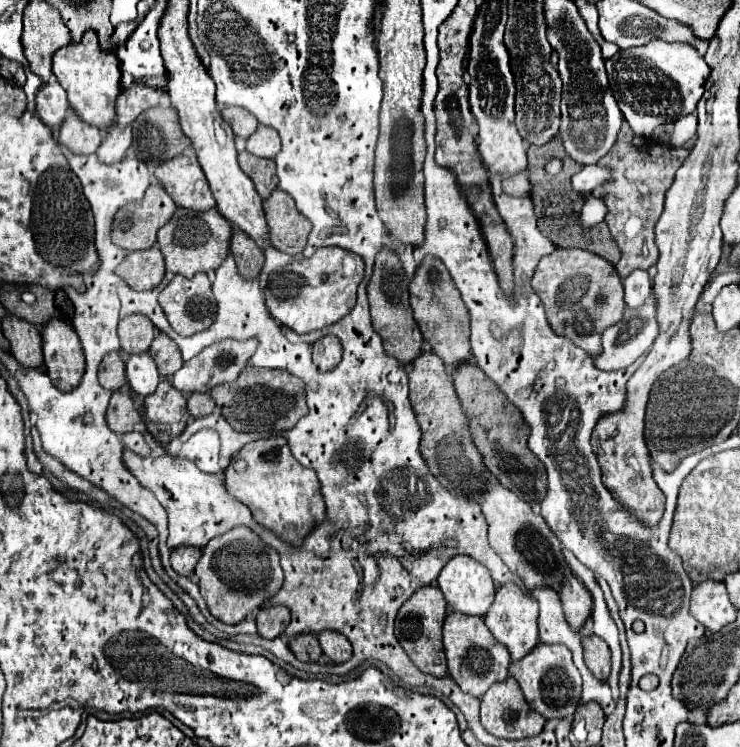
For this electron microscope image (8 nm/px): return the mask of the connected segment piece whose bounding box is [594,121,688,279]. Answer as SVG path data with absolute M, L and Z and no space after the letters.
M624 121L618 141L610 149L610 153L602 157L602 161L598 161L598 165L610 165L610 169L614 169L614 181L610 185L598 187L594 195L604 199L608 205L606 223L622 253L622 259L616 265L616 271L622 279L630 275L632 269L650 269L652 265L656 265L658 247L654 241L654 225L662 215L664 193L672 185L678 167L688 157L688 149L684 147L660 147L660 157L650 155L650 147L652 143L648 143L648 139L636 137Z

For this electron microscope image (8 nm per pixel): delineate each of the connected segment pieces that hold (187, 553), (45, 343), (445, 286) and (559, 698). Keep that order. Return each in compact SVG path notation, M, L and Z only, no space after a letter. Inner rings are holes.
M176 547L172 549L172 555L170 555L170 563L174 571L178 571L180 575L192 575L198 559L200 559L198 547Z
M52 317L42 331L42 351L48 377L62 391L70 391L80 383L84 373L84 353L72 325Z
M426 255L420 267L414 273L414 279L408 287L410 291L410 305L414 309L414 319L422 331L424 341L430 349L444 361L444 365L452 371L460 363L468 361L470 357L470 317L468 309L456 289L448 269L432 255Z
M538 643L526 657L512 661L510 665L510 675L518 681L528 705L542 713L546 719L562 719L562 717L572 717L574 709L580 703L580 673L576 665L572 663L572 653L566 645L562 643Z

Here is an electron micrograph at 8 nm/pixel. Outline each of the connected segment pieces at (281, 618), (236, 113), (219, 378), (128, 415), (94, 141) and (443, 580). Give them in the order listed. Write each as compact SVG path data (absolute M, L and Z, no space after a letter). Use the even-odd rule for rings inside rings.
M284 605L274 607L262 607L256 615L258 635L264 639L276 639L284 633L284 629L290 623L290 609Z
M224 107L222 109L222 117L232 127L234 135L244 137L244 139L250 137L254 133L254 129L258 127L256 117L250 111L242 109L242 107Z
M226 339L226 341L220 341L218 345L210 345L208 349L204 349L198 357L186 361L172 377L172 385L182 391L184 395L192 395L196 391L200 393L208 393L212 387L220 385L220 383L230 383L238 377L238 373L246 367L248 359L252 357L252 353L256 351L256 345L258 341L254 339L248 339L248 341L232 341L232 339Z
M120 391L112 393L112 399L110 399L110 405L108 405L108 413L106 413L108 427L114 433L124 435L124 433L134 431L140 425L140 421L142 421L142 417L134 409L130 395L128 393L120 393Z
M70 111L68 117L60 125L58 143L66 145L74 153L90 155L90 153L96 153L96 149L100 147L102 133L100 133L98 127L88 125L74 111Z
M468 555L452 557L438 575L448 607L464 615L484 615L494 601L496 585L490 571Z

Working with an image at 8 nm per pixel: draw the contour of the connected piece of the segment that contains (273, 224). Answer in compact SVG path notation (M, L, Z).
M274 189L274 193L264 201L264 213L270 231L270 245L282 253L300 255L306 247L312 225L302 217L302 213L298 213L288 193Z

